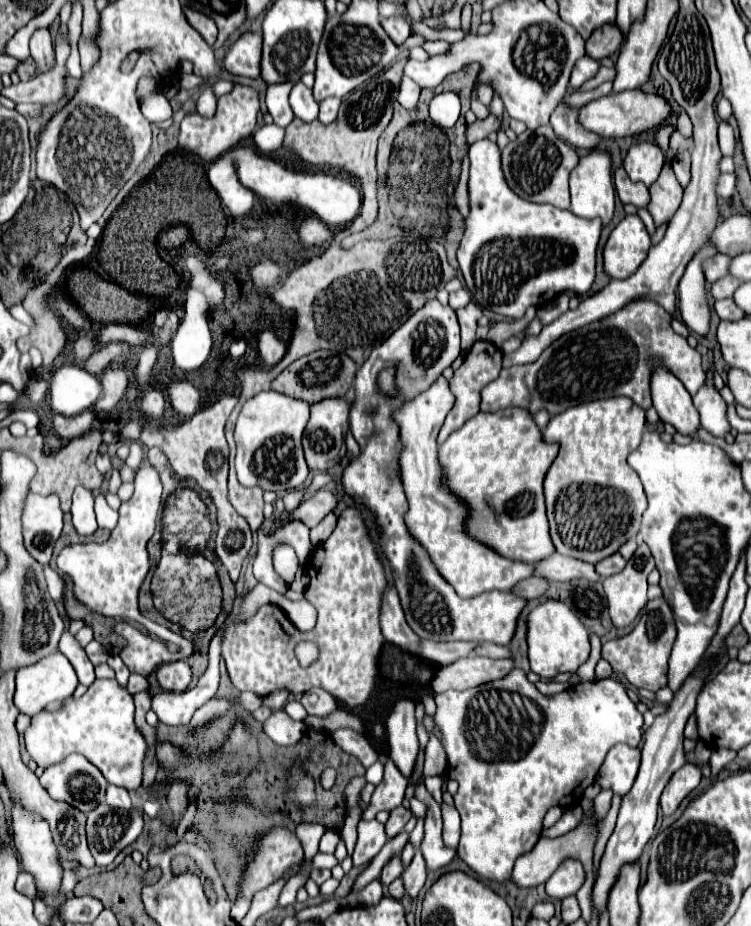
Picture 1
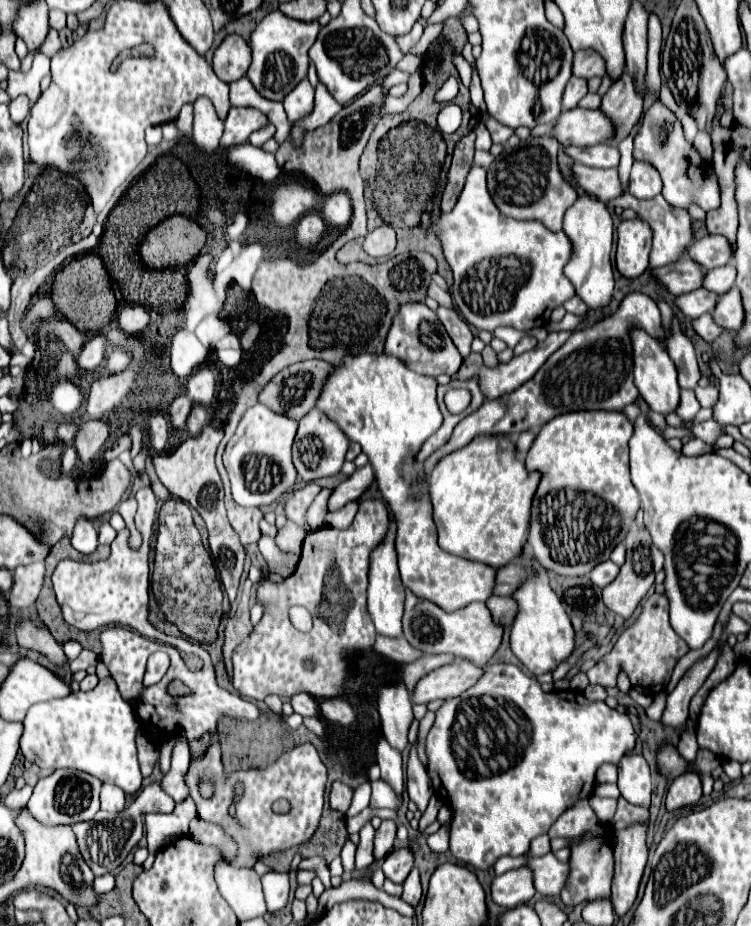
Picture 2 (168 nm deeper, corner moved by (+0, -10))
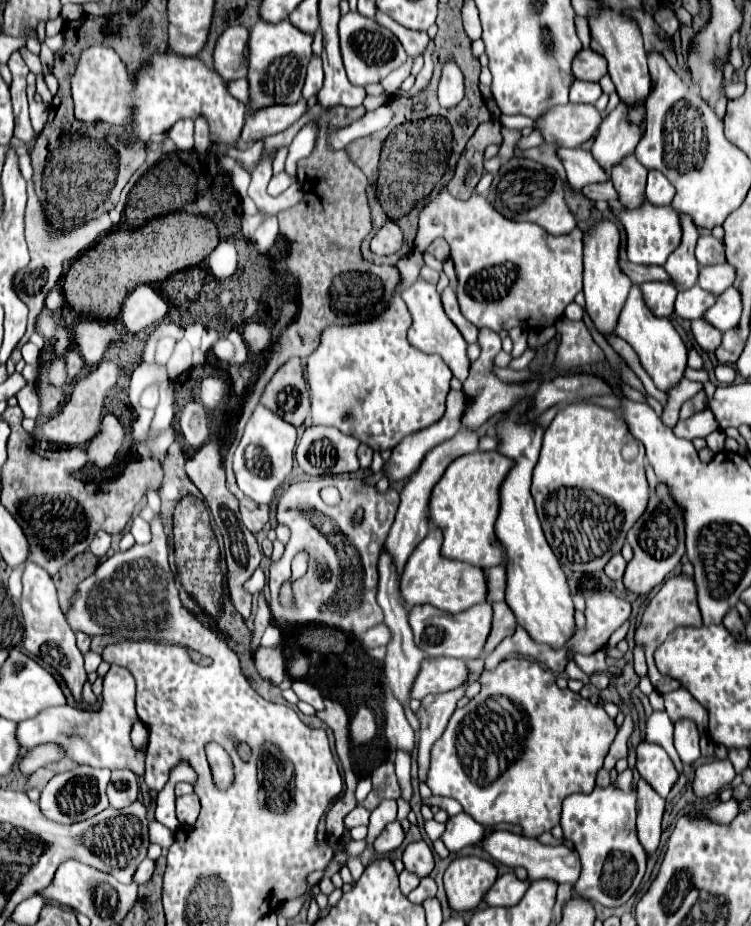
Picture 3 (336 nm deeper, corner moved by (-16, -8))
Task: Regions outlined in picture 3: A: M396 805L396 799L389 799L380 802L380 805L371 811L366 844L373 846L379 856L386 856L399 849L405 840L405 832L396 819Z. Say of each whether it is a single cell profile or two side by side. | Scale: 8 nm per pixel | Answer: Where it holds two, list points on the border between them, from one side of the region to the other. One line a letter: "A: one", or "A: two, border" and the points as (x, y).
A: two, border (395, 819), (393, 818), (381, 830), (374, 839), (373, 845)

